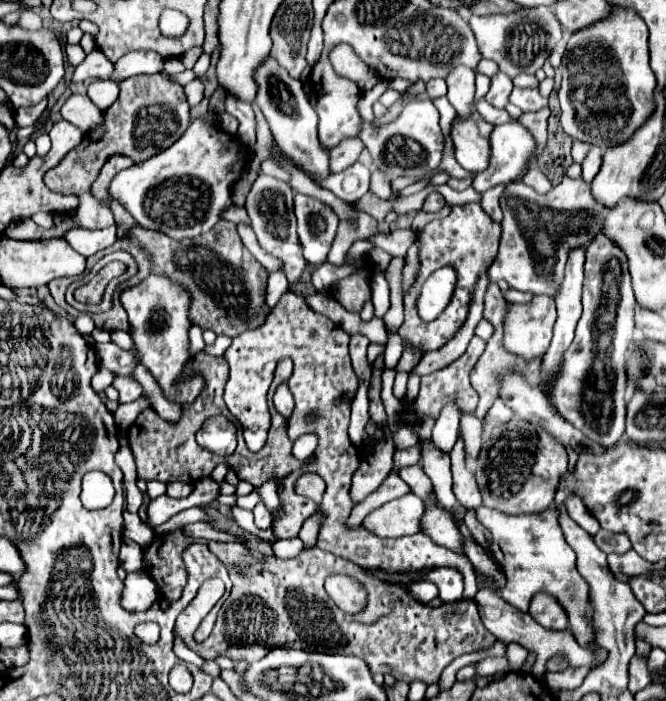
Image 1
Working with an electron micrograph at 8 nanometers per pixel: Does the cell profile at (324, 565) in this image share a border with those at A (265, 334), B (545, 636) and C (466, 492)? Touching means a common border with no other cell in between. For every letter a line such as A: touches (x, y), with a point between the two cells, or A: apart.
A: touches (342, 557)
B: touches (482, 622)
C: apart

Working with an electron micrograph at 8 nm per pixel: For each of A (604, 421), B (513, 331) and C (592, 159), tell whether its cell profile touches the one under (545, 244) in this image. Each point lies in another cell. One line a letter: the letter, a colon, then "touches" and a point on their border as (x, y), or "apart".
A: touches (593, 238)
B: touches (544, 294)
C: touches (586, 180)

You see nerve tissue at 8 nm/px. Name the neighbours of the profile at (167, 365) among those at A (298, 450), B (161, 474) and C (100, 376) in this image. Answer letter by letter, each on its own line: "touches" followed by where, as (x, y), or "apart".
A: apart
B: touches (202, 388)
C: touches (108, 369)

